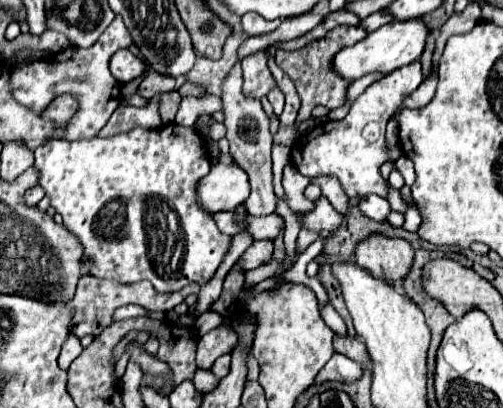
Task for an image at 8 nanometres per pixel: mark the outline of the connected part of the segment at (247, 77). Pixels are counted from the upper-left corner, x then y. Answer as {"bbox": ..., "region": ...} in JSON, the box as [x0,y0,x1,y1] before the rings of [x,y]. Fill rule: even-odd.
{"bbox":[242,50,276,99],"region":[[[266,50],[254,52],[242,60],[243,87],[245,96],[262,99],[272,88],[276,88],[276,80],[268,68]]]}

